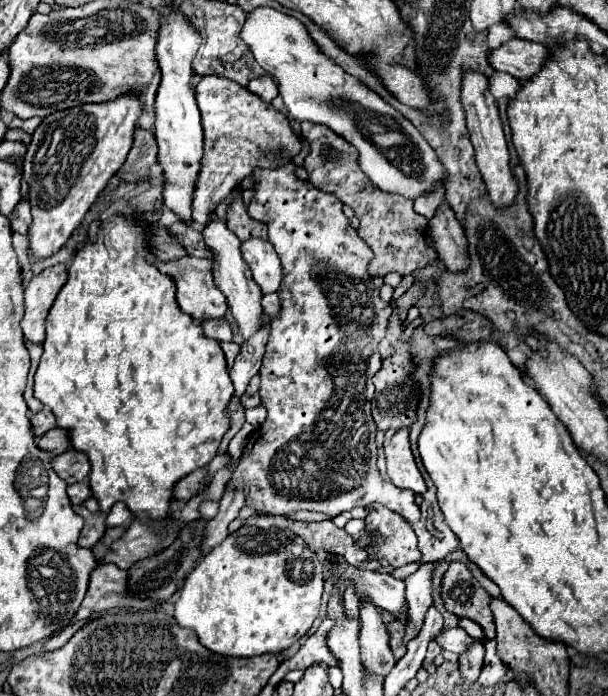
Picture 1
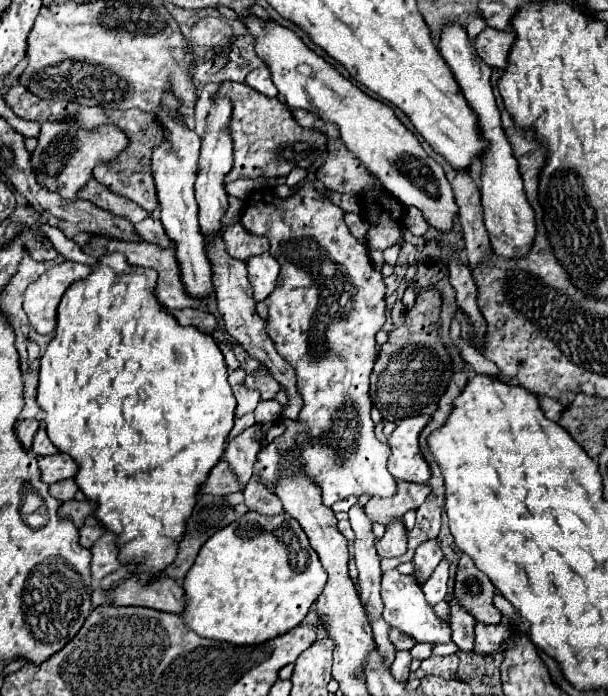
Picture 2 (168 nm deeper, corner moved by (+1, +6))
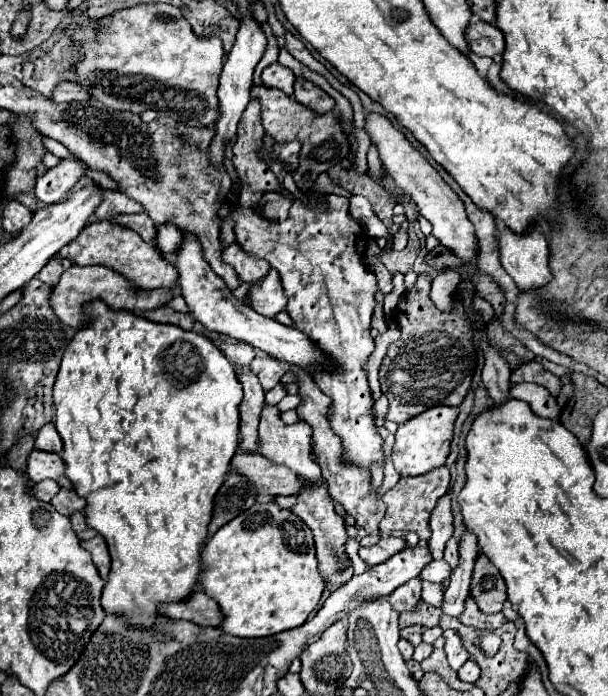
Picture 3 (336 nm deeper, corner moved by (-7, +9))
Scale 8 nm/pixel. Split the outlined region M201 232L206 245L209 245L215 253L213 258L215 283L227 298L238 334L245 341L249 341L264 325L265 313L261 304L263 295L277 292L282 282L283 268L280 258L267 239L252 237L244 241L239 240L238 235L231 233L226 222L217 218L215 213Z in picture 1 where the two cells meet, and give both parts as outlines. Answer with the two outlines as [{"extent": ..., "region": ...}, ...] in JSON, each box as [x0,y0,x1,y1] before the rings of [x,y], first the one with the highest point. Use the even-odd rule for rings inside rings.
[{"extent":[201,213,265,341],"region":[[[215,213],[212,214],[210,222],[201,232],[204,235],[206,245],[209,245],[209,248],[215,253],[213,258],[215,283],[227,298],[227,304],[230,312],[232,312],[238,334],[245,341],[249,341],[254,334],[260,331],[260,327],[263,327],[265,313],[261,304],[263,298],[262,289],[252,277],[250,267],[244,262],[240,251],[241,240],[238,239],[238,235],[231,233],[231,230],[226,226],[226,222],[217,218]]]},{"extent":[240,237,283,295],"region":[[[252,237],[241,241],[240,251],[252,277],[262,289],[262,295],[277,292],[282,282],[283,268],[272,244],[267,239]]]}]

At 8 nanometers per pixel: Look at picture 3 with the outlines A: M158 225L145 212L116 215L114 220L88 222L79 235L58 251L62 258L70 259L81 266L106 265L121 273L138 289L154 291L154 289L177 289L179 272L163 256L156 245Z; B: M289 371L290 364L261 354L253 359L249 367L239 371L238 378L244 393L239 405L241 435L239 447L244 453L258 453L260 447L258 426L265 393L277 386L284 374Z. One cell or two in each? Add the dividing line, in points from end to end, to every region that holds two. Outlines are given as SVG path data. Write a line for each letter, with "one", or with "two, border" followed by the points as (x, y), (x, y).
A: two, border (113, 222), (126, 226), (144, 240), (155, 243)
B: two, border (248, 367), (258, 380), (266, 391)

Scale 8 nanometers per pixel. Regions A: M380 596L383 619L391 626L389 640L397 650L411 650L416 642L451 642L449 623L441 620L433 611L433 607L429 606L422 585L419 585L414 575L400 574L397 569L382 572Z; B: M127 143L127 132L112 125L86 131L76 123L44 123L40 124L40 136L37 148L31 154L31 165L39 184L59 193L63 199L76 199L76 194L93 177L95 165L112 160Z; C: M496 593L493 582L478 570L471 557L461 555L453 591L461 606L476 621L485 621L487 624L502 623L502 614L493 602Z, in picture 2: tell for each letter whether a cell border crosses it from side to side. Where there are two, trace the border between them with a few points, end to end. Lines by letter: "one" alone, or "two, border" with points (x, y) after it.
A: two, border (391, 627), (396, 627), (416, 641)
B: one
C: one

